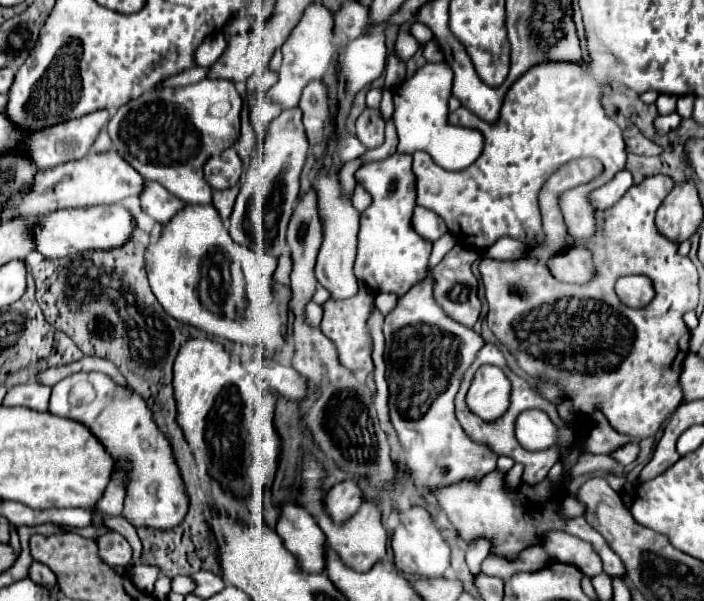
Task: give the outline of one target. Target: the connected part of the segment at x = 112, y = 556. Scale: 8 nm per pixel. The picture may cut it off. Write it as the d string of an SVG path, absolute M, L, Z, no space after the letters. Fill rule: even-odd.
M107 529L107 533L99 537L97 545L99 545L99 555L101 555L103 563L121 565L121 567L129 565L131 547L129 547L127 539L121 533L117 533L115 529Z

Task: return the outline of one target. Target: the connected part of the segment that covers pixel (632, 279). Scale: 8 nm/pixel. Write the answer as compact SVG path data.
M627 275L617 281L617 297L627 307L645 307L653 299L653 283L645 275Z

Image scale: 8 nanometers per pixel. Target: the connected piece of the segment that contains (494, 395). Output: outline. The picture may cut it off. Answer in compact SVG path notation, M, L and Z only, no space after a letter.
M483 365L471 381L467 403L481 419L493 421L505 413L505 407L509 407L509 393L511 385L505 373L496 366Z

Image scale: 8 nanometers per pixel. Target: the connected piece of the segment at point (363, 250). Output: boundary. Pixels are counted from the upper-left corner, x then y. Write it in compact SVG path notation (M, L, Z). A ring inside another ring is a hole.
M393 153L391 157L383 161L373 161L365 163L357 169L355 179L363 183L363 187L371 193L373 203L361 213L361 227L359 227L359 243L357 243L357 259L355 259L355 275L359 281L363 281L373 293L395 293L403 295L407 293L413 285L423 281L427 277L427 267L429 267L429 255L433 243L423 239L415 229L411 227L411 215L415 209L415 175L411 171L411 155L401 155Z

